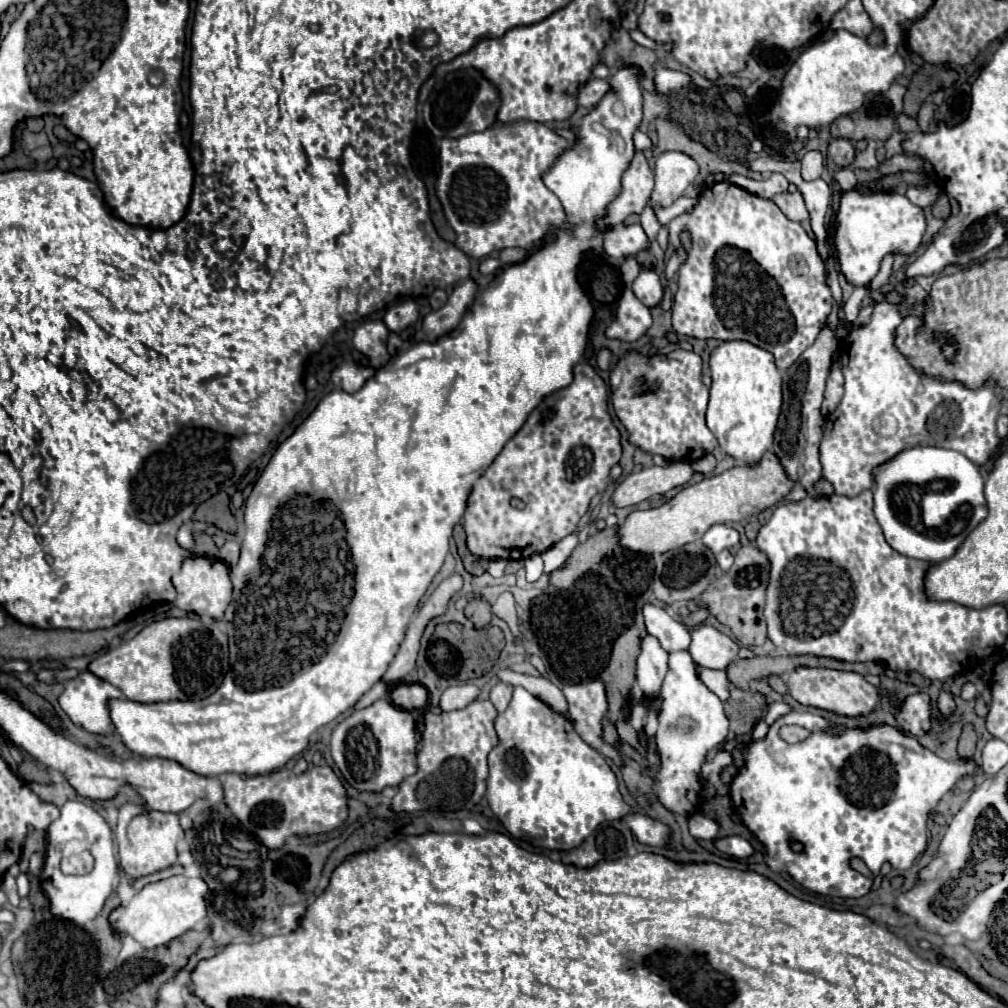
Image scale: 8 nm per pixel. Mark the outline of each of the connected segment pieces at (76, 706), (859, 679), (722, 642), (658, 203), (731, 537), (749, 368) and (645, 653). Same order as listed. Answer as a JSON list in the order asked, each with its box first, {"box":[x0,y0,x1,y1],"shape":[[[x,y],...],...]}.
[{"box":[59,671,123,733],"shape":[[[83,671],[67,681],[65,691],[59,697],[59,705],[71,721],[83,729],[91,733],[109,733],[113,731],[107,715],[109,697],[123,697],[123,693],[91,671]]]},{"box":[787,667,877,715],"shape":[[[799,667],[793,673],[787,675],[787,689],[789,695],[807,707],[821,707],[827,711],[835,711],[839,715],[859,715],[869,713],[877,705],[877,687],[869,685],[863,675],[859,673],[847,673],[847,671],[835,671],[835,669],[809,669]]]},{"box":[687,625,739,669],"shape":[[[699,625],[691,633],[691,645],[687,651],[699,667],[727,669],[727,665],[737,657],[739,645],[715,627]]]},{"box":[651,151,699,207],"shape":[[[667,151],[655,161],[655,189],[651,195],[653,207],[669,207],[695,181],[699,165],[685,153]]]},{"box":[703,525,739,553],"shape":[[[713,525],[703,537],[703,545],[711,549],[713,553],[719,553],[723,549],[729,549],[733,545],[739,545],[739,533],[731,525]]]},{"box":[707,341,783,465],"shape":[[[743,341],[721,343],[713,351],[709,365],[711,365],[713,385],[711,385],[711,397],[709,397],[709,407],[707,407],[707,427],[713,431],[713,435],[719,441],[719,447],[729,457],[745,465],[757,465],[767,453],[767,449],[773,445],[773,433],[775,433],[777,419],[779,419],[781,405],[783,405],[781,371],[775,367],[773,355],[769,351],[763,351],[761,347],[755,347]]]},{"box":[637,635,667,697],"shape":[[[645,635],[641,639],[641,653],[637,657],[637,683],[643,691],[643,695],[647,697],[657,697],[659,695],[659,687],[663,683],[663,675],[667,673],[667,651],[663,651],[663,647],[659,645],[657,637],[653,635]]]}]

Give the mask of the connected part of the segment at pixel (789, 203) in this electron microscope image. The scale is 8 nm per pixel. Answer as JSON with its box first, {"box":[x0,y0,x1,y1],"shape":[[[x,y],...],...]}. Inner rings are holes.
{"box":[773,191,809,221],"shape":[[[799,191],[795,193],[783,193],[783,195],[775,195],[773,201],[779,205],[779,209],[789,217],[789,219],[797,219],[799,221],[805,221],[809,219],[809,213],[807,213],[807,207],[805,207],[805,201],[803,197],[799,195]]]}

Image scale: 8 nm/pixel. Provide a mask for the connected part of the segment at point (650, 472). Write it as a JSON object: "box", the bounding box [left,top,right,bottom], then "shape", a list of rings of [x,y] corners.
{"box":[611,463,693,507],"shape":[[[673,463],[667,467],[647,467],[639,473],[627,475],[613,491],[611,505],[613,507],[631,507],[639,501],[645,501],[653,495],[667,493],[671,487],[685,485],[693,475],[689,463]]]}

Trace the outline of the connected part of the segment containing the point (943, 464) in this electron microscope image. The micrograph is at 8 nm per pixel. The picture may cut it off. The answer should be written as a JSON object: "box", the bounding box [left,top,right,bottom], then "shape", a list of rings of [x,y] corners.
{"box":[873,447,987,563],"shape":[[[909,447],[899,451],[893,459],[873,469],[873,513],[883,529],[885,541],[901,555],[939,563],[949,559],[963,539],[987,517],[987,501],[983,495],[983,477],[979,467],[971,463],[963,453],[943,449],[943,447]]]}

